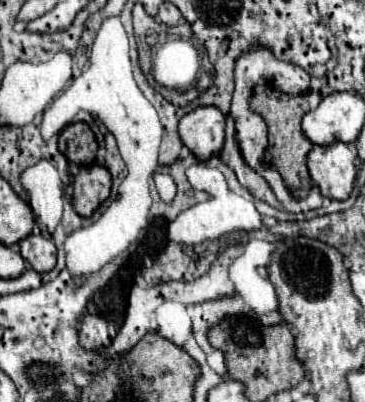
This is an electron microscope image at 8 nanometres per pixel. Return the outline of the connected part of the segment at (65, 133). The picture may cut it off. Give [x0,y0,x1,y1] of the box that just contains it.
[60,122,98,166]

